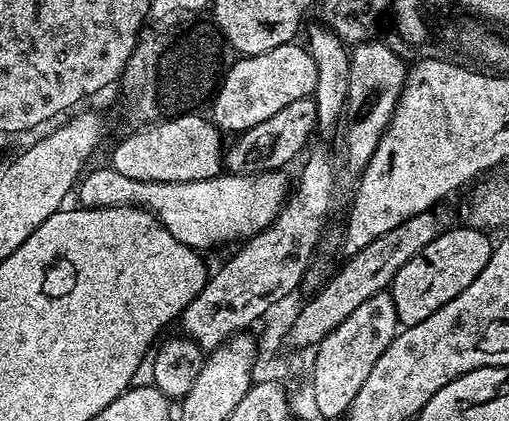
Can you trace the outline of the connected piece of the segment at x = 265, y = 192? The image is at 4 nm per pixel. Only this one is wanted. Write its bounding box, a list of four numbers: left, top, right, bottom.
[76,166,292,250]

